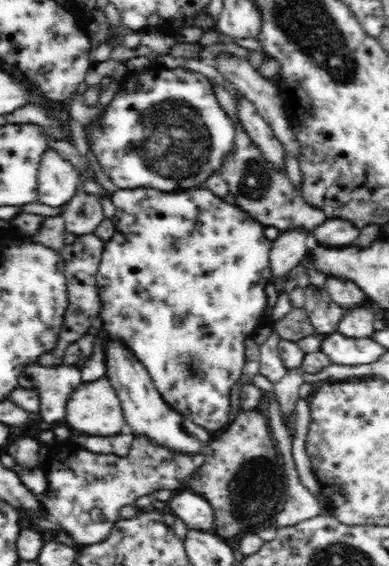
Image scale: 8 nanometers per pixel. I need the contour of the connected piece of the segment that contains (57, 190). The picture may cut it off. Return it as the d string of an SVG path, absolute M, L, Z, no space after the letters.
M51 147L43 152L37 174L37 202L62 206L77 193L79 171Z

